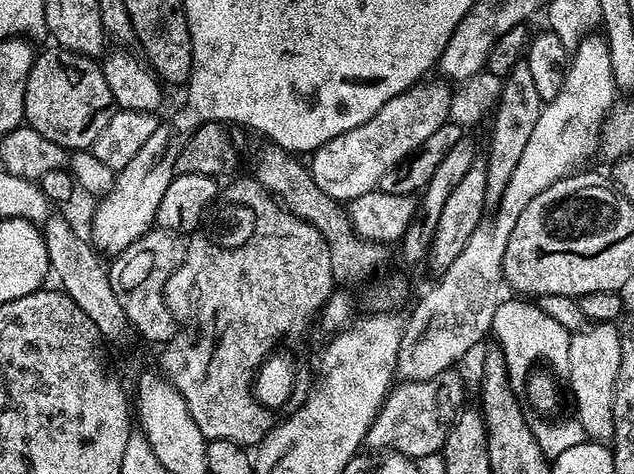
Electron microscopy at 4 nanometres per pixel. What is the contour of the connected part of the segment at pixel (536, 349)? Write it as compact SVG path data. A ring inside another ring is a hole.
M521 297L504 298L497 305L497 313L493 317L493 325L490 334L495 337L497 350L505 357L507 376L512 384L523 385L527 382L527 376L531 374L538 359L544 359L552 368L566 368L569 361L569 345L572 332L565 329L565 325L557 325L549 313L545 313L542 306L526 301Z

